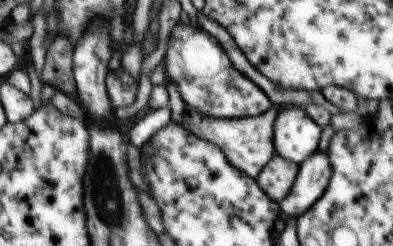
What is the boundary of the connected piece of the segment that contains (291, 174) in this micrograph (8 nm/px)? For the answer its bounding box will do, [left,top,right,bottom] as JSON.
[255,152,299,202]

